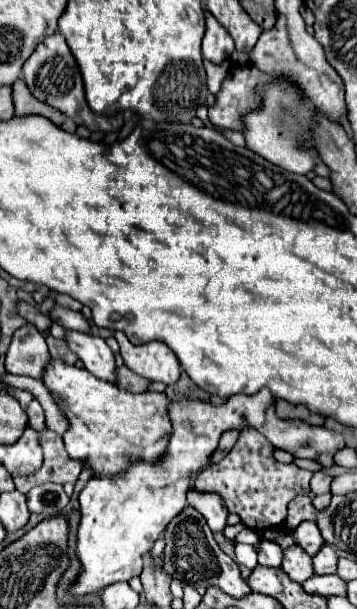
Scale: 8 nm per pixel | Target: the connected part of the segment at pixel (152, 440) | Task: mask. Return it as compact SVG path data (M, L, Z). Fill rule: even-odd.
M51 358L45 366L43 382L55 402L63 400L63 414L69 422L65 450L71 458L81 458L85 466L101 476L121 474L131 460L157 462L167 448L171 436L171 420L167 414L169 400L161 392L133 394L91 376L91 372L69 366L59 358Z

